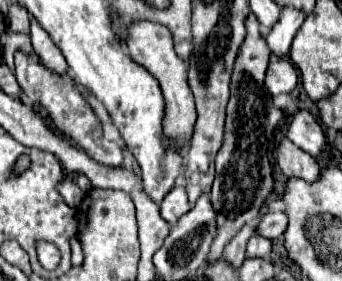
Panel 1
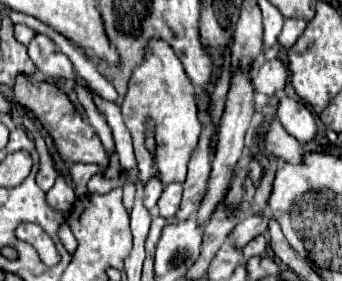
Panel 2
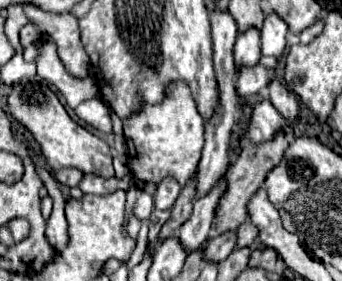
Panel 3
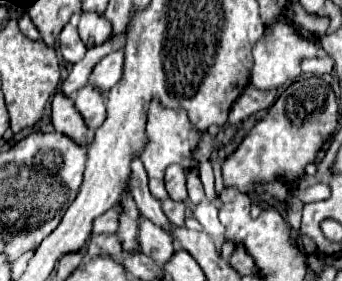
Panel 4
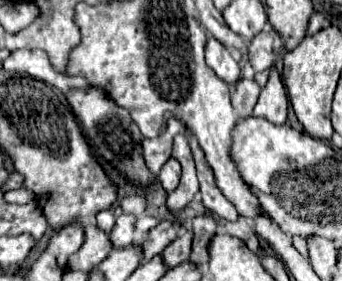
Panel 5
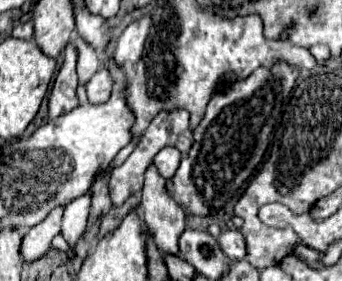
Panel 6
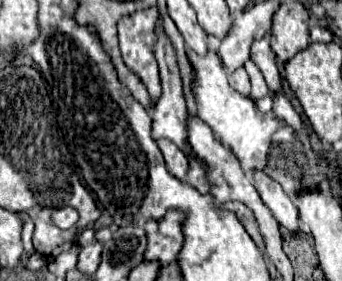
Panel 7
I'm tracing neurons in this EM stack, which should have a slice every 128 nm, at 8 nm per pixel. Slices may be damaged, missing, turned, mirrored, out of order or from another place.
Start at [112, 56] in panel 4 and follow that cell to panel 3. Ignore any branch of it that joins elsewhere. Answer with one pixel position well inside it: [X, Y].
[252, 82]

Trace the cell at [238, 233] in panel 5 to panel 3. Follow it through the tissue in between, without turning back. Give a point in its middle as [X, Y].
[235, 264]

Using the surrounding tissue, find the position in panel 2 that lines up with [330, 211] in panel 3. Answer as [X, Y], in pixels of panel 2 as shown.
[328, 212]

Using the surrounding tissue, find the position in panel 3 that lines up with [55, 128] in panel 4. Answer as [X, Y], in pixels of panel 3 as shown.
[289, 128]

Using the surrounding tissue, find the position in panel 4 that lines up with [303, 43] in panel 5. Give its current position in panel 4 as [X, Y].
[38, 47]

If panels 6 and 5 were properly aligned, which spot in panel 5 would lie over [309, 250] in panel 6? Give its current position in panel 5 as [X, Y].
[27, 251]

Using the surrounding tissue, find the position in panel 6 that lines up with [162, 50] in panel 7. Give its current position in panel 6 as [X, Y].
[181, 52]

